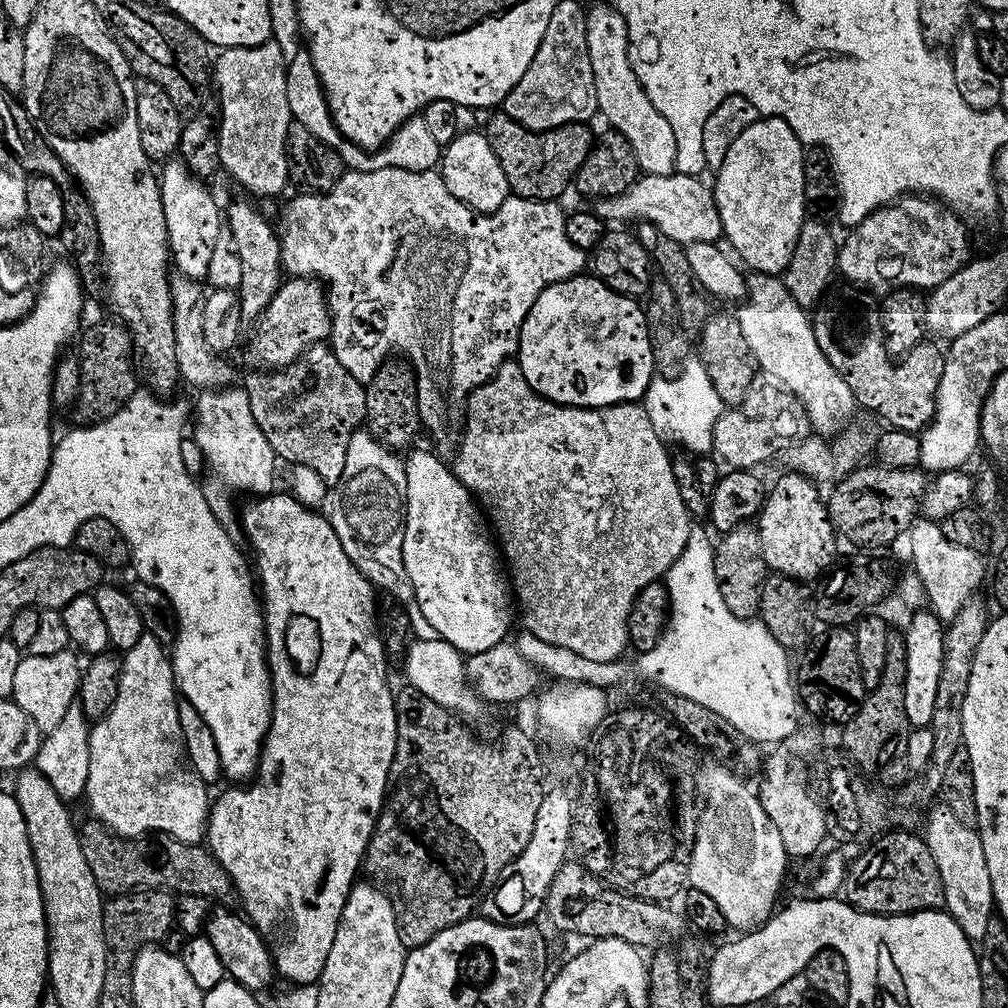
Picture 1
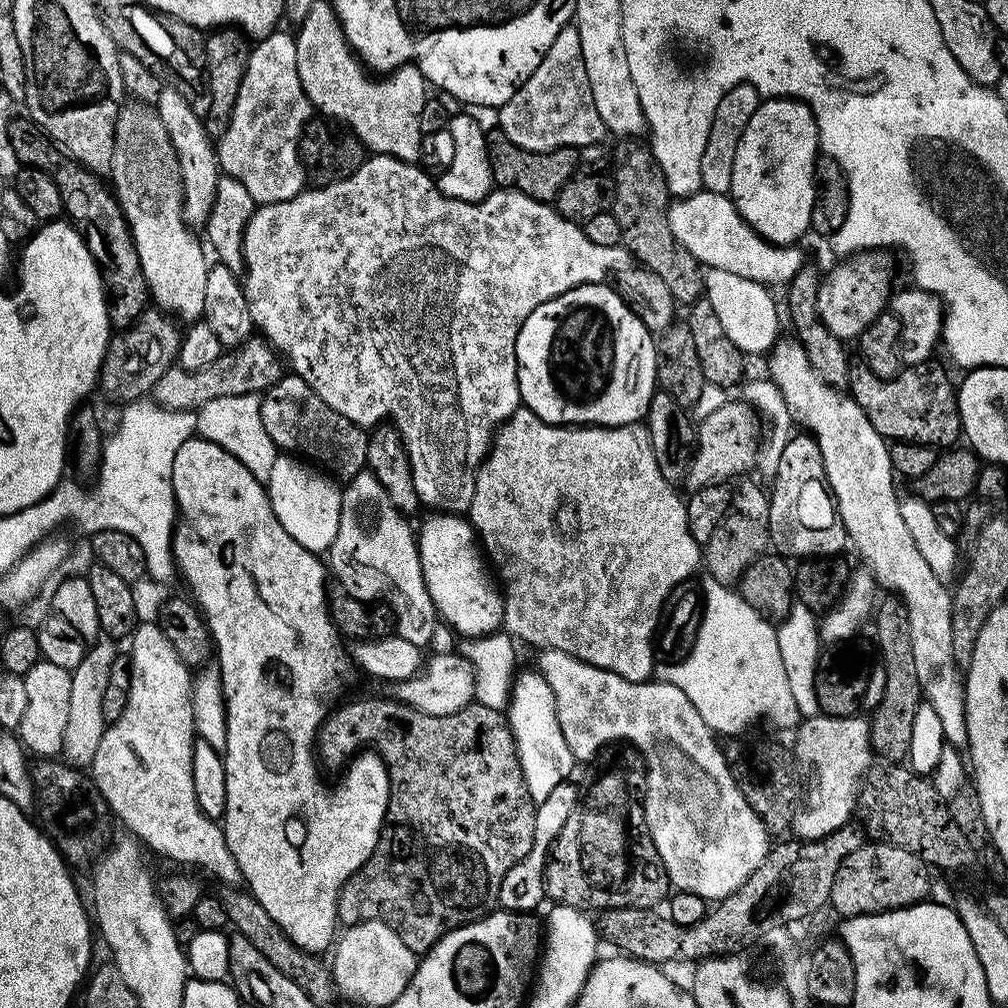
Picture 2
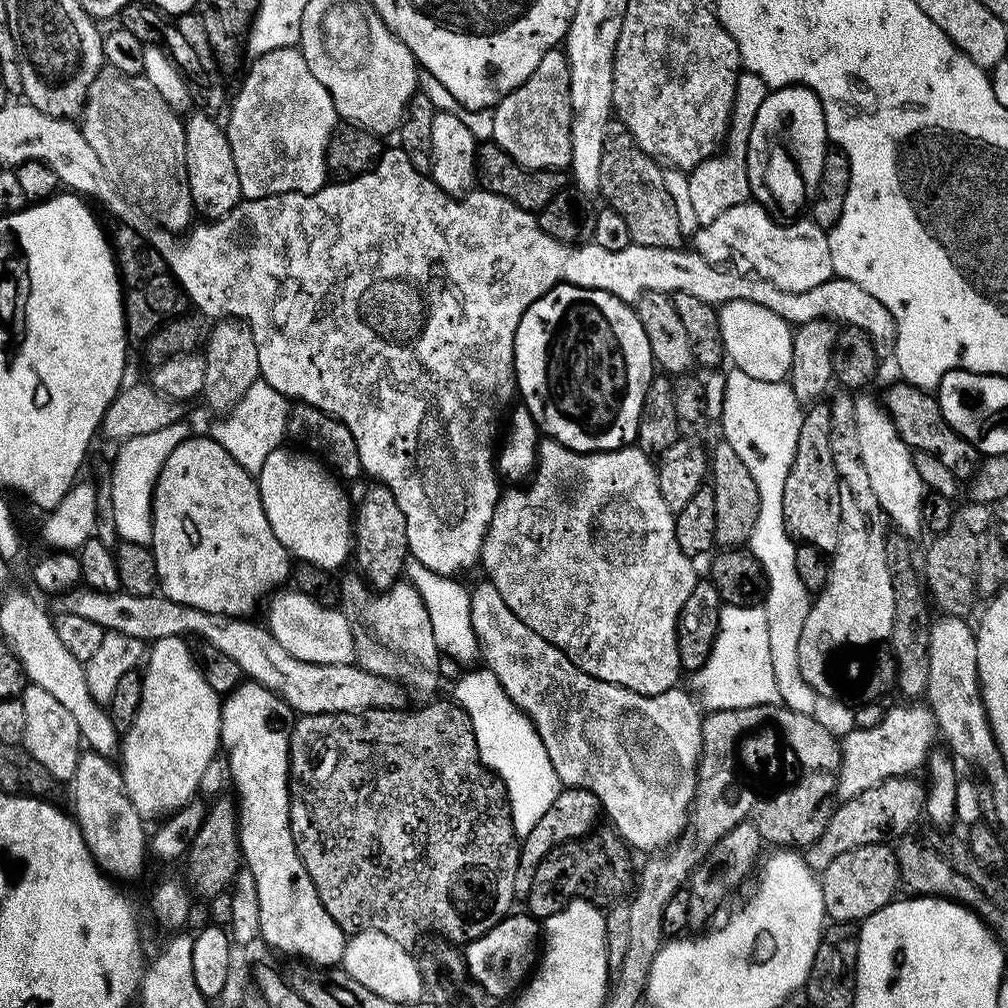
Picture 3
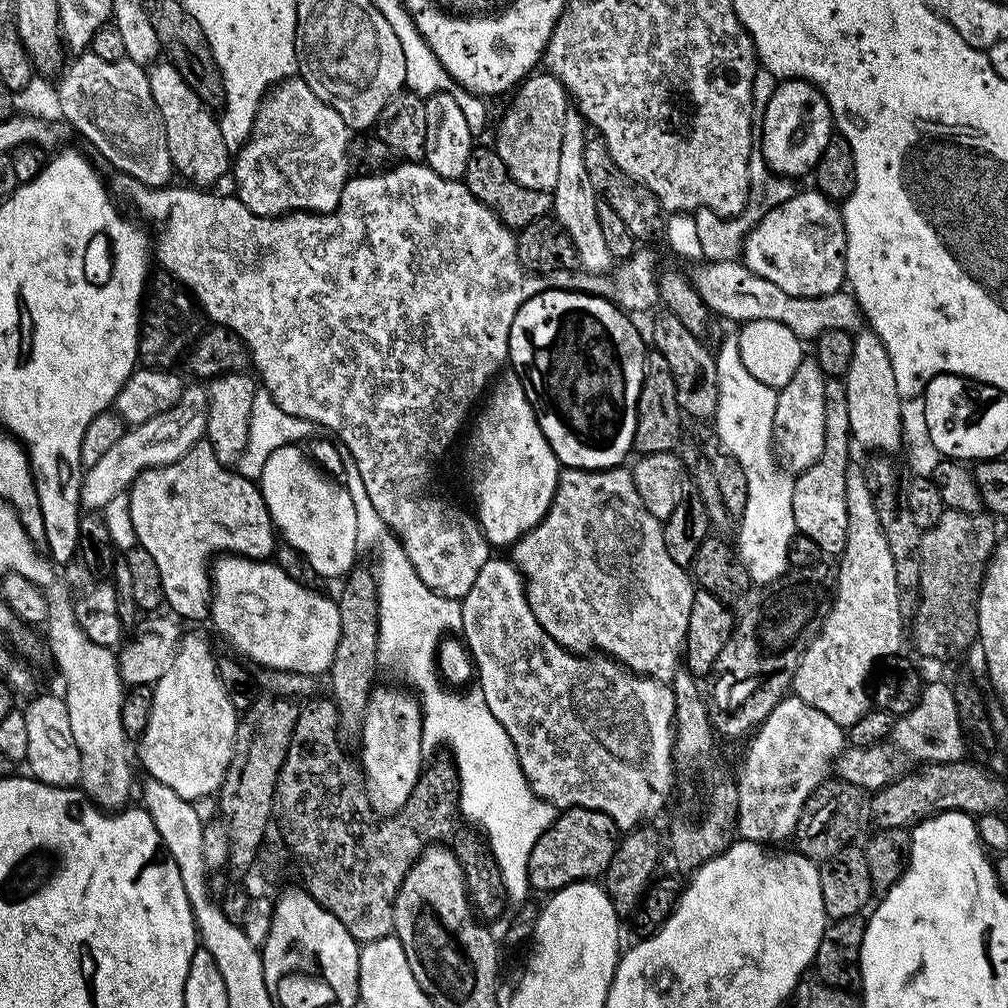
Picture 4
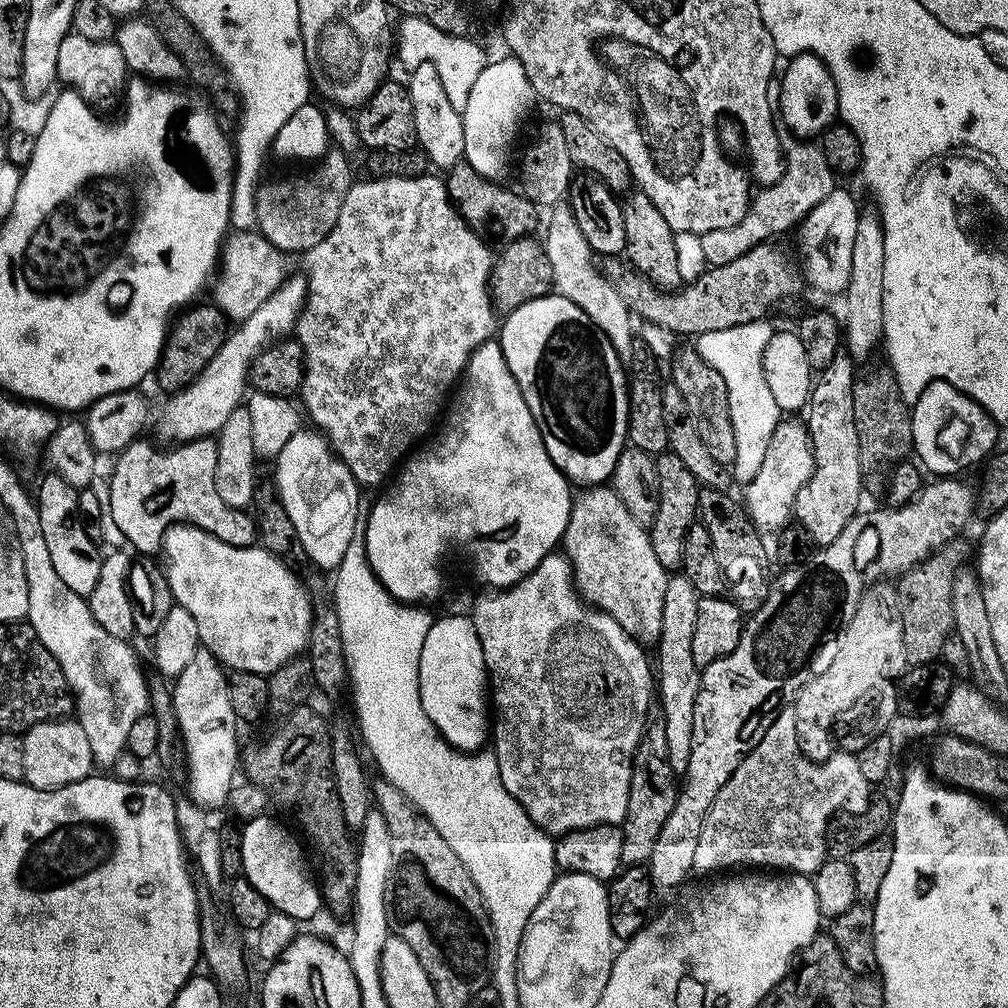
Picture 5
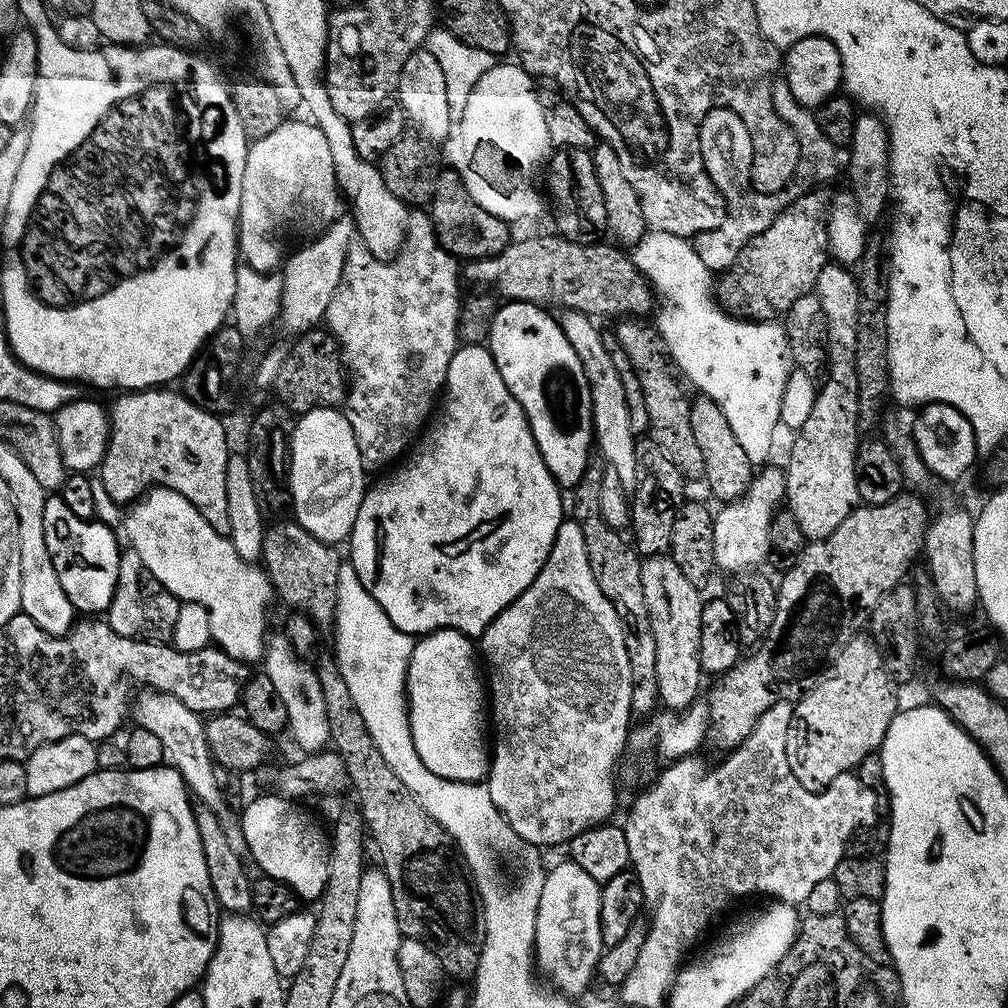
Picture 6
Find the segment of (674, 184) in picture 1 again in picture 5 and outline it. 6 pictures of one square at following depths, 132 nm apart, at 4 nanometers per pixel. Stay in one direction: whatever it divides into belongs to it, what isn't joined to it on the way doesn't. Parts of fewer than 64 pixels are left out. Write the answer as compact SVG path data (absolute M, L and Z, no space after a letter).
M837 186L833 192L819 202L799 222L800 256L798 263L802 276L820 292L843 293L850 282L850 257L854 254L854 230L858 226L861 205L843 186Z

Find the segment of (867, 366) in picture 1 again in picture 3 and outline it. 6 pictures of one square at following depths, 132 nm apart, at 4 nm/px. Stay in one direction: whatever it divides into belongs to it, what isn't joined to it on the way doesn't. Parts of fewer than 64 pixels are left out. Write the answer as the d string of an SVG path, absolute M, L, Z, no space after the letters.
M907 382L899 383L894 385L885 396L882 396L882 400L903 441L916 452L933 452L938 460L954 474L957 481L970 480L982 459L982 454L977 450L975 444L962 439L948 425L946 418L942 418L939 399L931 391L913 388Z

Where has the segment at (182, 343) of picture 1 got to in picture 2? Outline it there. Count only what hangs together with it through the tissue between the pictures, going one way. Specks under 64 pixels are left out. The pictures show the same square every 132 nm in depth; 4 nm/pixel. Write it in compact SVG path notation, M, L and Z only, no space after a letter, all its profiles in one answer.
M125 102L120 105L120 113L116 119L110 184L112 191L116 193L120 209L128 219L128 227L132 230L132 241L136 243L138 258L142 262L142 274L148 283L151 303L173 318L181 321L184 319L184 322L199 321L203 317L210 260L204 257L206 248L201 237L196 237L192 233L195 231L184 220L184 187L180 181L180 163L170 142L170 134L166 134L166 126L153 105L139 102Z

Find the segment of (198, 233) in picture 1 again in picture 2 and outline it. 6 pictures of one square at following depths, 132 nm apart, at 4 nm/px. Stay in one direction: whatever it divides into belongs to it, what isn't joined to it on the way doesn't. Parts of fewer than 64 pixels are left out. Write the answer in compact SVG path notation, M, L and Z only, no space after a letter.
M161 87L160 97L154 107L166 126L166 134L170 134L170 142L180 163L180 181L184 187L184 220L190 226L203 226L208 223L210 206L214 206L214 190L222 175L213 137L206 134L203 119L194 114L194 110L188 105L186 98L178 94L178 90Z

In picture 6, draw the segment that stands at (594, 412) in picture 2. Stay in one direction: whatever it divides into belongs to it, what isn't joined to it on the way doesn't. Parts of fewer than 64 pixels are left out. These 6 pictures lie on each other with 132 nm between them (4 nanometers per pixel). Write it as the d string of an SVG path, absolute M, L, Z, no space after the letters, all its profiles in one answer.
M524 300L504 302L497 307L488 331L486 347L491 350L494 362L502 374L502 382L514 394L528 419L534 442L555 478L556 483L572 490L586 470L588 457L594 448L592 431L592 399L586 370L564 333L563 323L551 316L547 307L528 304Z

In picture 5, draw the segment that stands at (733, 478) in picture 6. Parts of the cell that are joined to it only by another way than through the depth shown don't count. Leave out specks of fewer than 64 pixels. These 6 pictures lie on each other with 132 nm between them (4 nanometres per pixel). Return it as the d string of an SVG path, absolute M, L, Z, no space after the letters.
M694 346L680 348L672 356L672 376L670 382L678 386L682 398L686 398L686 406L698 426L698 435L702 438L702 443L714 458L725 466L732 465L736 460L736 447L734 446L734 422L730 418L730 402L728 401L728 391L726 381L722 374L698 354Z

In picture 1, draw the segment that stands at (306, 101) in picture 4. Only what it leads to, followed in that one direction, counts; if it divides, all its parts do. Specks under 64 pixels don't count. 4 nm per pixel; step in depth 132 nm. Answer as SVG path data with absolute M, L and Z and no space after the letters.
M274 39L267 40L253 48L225 48L219 53L220 57L214 60L214 92L220 95L220 112L218 111L218 131L220 134L220 166L226 173L230 172L234 179L238 180L244 187L260 196L276 196L284 187L289 187L288 159L286 158L286 134L288 128L293 124L290 114L290 102L286 102L286 63L282 50L279 49Z

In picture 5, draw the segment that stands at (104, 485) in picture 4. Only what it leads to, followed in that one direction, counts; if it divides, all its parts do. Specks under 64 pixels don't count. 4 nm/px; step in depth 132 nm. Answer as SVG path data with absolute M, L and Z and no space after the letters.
M289 275L283 286L274 294L270 294L270 298L266 298L266 302L258 306L258 310L254 310L250 318L237 323L234 330L229 331L226 342L218 350L218 354L210 358L206 370L200 372L200 377L181 392L167 397L168 405L160 416L160 432L166 436L167 443L184 443L217 435L226 420L230 418L230 414L241 407L245 399L244 388L249 387L248 370L254 358L259 356L262 349L287 337L295 329L307 296L307 279L303 275Z

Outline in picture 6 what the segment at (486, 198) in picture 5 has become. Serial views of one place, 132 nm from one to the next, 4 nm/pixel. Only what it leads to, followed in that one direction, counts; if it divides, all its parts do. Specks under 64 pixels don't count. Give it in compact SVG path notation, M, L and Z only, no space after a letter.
M441 171L438 190L434 190L430 201L430 214L445 247L464 262L499 256L514 236L514 233L508 229L511 228L509 221L484 210L472 197L472 191L468 188L465 177L462 178L458 173L448 171Z

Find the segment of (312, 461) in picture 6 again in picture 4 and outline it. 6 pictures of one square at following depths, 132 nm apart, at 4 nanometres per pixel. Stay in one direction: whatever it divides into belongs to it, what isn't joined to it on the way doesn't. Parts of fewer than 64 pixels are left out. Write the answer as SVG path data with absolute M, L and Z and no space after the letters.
M295 443L270 454L258 479L258 487L283 543L297 548L306 562L314 566L317 577L347 577L357 563L358 522L354 519L353 493L347 492L328 473L321 472L306 455L305 449Z

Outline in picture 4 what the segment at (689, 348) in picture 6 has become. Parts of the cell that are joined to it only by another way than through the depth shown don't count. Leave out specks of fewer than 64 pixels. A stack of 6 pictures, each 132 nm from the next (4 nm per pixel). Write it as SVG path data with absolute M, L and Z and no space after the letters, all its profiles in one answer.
M739 339L724 340L720 349L715 349L716 381L718 382L718 406L714 417L716 436L721 448L732 455L742 466L746 473L746 510L739 517L740 544L738 555L748 571L749 581L765 580L771 582L779 580L785 572L789 571L788 555L792 540L797 536L796 523L794 522L794 502L792 501L792 484L787 480L781 465L778 463L777 453L774 451L772 431L774 430L774 406L776 405L777 389L766 386L746 370L742 363L742 350Z

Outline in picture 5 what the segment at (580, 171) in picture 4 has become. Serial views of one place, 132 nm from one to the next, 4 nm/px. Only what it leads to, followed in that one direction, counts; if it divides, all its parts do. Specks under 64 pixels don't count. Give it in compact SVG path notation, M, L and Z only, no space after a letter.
M561 202L551 209L552 221L548 224L548 233L542 236L544 253L550 258L552 283L555 291L561 296L570 298L606 334L606 338L618 350L624 350L634 339L632 324L628 321L630 309L619 287L612 284L596 269L597 261L591 246L586 242L572 209Z

